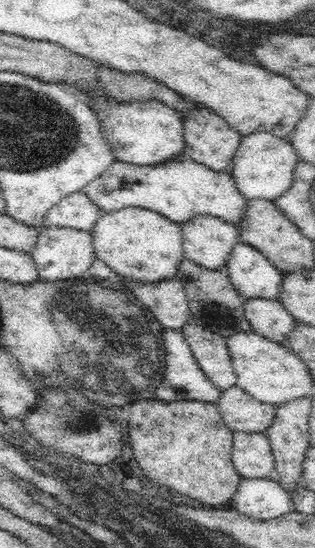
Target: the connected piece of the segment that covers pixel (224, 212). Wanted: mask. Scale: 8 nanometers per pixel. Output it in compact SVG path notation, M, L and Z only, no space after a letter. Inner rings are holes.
M181 155L177 159L173 159L173 161L151 166L136 166L115 160L95 181L88 183L82 190L89 198L89 201L94 203L104 213L121 211L121 209L127 209L127 207L140 207L141 209L154 211L167 218L171 223L180 225L195 219L195 217L199 217L199 215L203 217L208 215L209 217L218 217L225 223L234 225L240 231L241 223L243 223L247 207L249 207L249 204L247 204L248 199L239 191L230 173L225 171L215 173L209 167L189 159L185 155Z

